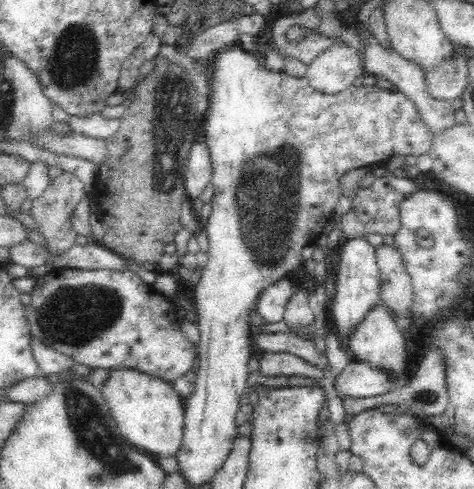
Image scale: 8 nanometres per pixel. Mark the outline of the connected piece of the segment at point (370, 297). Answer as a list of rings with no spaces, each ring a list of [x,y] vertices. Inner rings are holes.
[[[364,236],[346,240],[338,249],[335,262],[338,264],[335,275],[337,279],[336,293],[328,303],[330,303],[330,315],[334,319],[334,327],[336,327],[338,337],[342,342],[341,347],[350,355],[350,342],[348,341],[350,341],[352,331],[366,317],[368,311],[372,311],[378,303],[382,303],[382,300],[379,299],[381,277],[377,266],[375,247]]]

